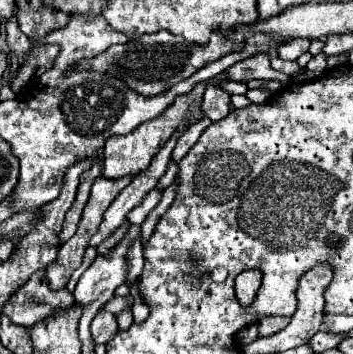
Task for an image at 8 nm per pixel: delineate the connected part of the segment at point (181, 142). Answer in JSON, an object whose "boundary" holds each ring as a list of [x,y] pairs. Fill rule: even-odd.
{"boundary":[[[202,119],[200,123],[190,125],[190,127],[178,137],[178,143],[176,143],[176,149],[174,149],[174,153],[172,153],[172,159],[174,159],[174,161],[180,161],[180,159],[188,153],[188,149],[198,141],[198,137],[204,133],[204,129],[206,129],[210,123],[212,123],[210,119]]]}

